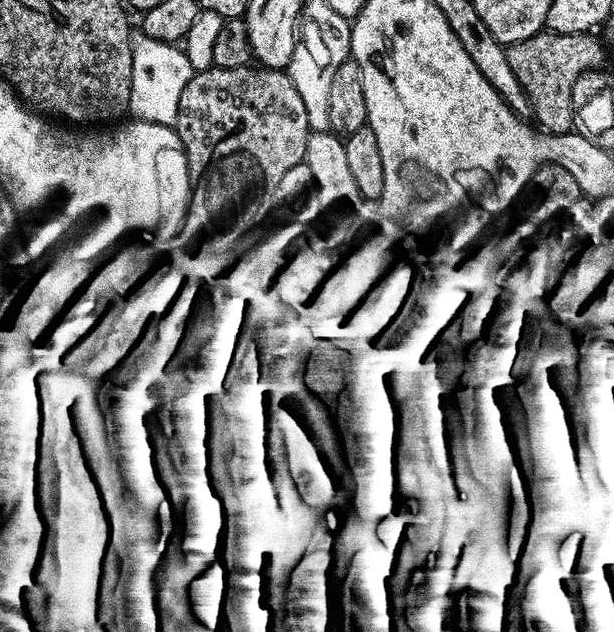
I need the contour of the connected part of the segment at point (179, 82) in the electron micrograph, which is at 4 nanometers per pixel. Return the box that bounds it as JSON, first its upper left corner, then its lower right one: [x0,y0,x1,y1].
[129,34,194,125]

